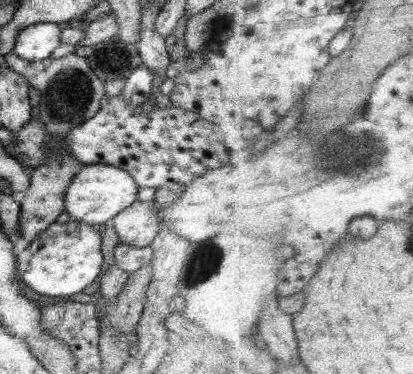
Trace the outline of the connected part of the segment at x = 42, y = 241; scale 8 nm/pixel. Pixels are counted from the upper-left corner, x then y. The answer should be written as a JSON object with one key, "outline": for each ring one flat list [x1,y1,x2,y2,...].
{"outline":[[70,220,68,223,55,221,45,231,42,231,29,246,19,253,16,273,20,280,33,291,47,297,69,297,82,292,87,285,91,285,101,273,103,267,103,253,101,252,101,235,89,224]]}

